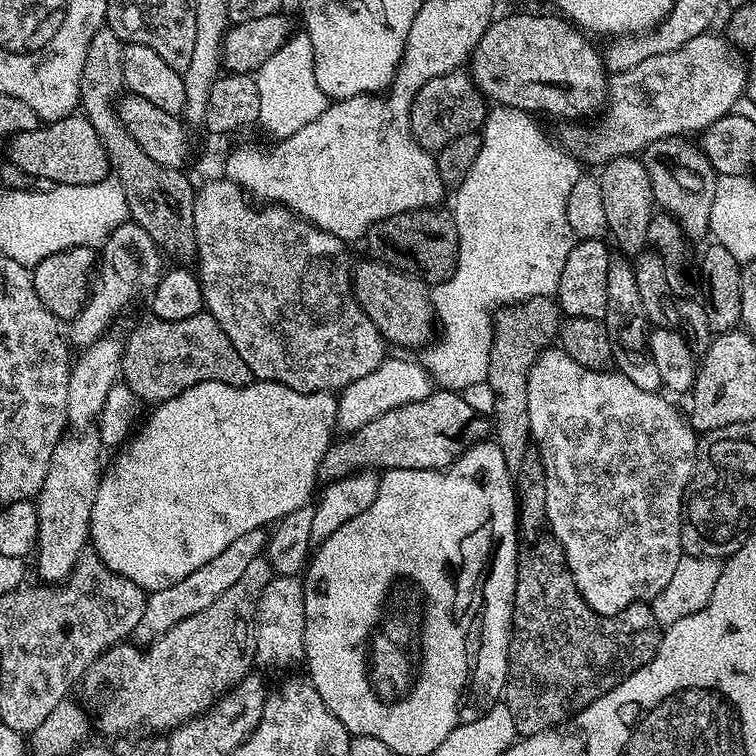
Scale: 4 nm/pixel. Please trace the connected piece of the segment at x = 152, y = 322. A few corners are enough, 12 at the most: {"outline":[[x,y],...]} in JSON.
{"outline":[[207,310],[153,315],[123,341],[122,378],[141,401],[202,382],[253,383]]}

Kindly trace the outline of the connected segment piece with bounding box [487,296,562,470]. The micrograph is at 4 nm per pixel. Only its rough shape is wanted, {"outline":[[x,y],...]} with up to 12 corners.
{"outline":[[552,296],[499,309],[487,382],[509,470],[532,431],[528,379],[562,323]]}

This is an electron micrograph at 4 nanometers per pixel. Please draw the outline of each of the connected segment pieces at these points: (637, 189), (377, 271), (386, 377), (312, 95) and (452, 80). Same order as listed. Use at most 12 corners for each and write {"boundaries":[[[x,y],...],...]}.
{"boundaries":[[[636,156],[611,157],[598,183],[623,255],[648,244],[652,180]],[[375,258],[352,291],[380,335],[427,345],[429,289]],[[386,358],[350,382],[336,423],[354,433],[433,391],[423,363]],[[306,32],[257,71],[259,125],[296,133],[329,99]],[[467,71],[438,74],[412,100],[410,126],[435,154],[480,132],[490,104]]]}

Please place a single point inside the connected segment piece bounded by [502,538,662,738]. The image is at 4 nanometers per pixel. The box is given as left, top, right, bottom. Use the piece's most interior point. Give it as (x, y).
(562, 655)

